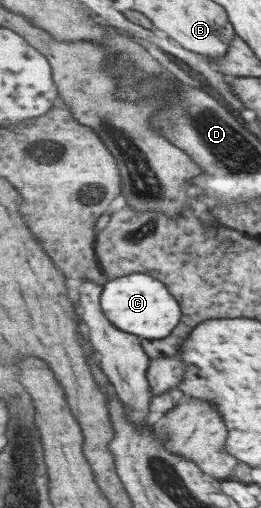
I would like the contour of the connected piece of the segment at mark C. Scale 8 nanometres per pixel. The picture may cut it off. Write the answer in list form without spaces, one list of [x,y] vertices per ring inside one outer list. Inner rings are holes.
[[[134,272],[113,277],[104,285],[102,307],[107,318],[118,326],[119,330],[147,340],[164,339],[178,326],[182,318],[179,306],[177,306],[178,302],[167,290],[165,284],[147,273]]]

